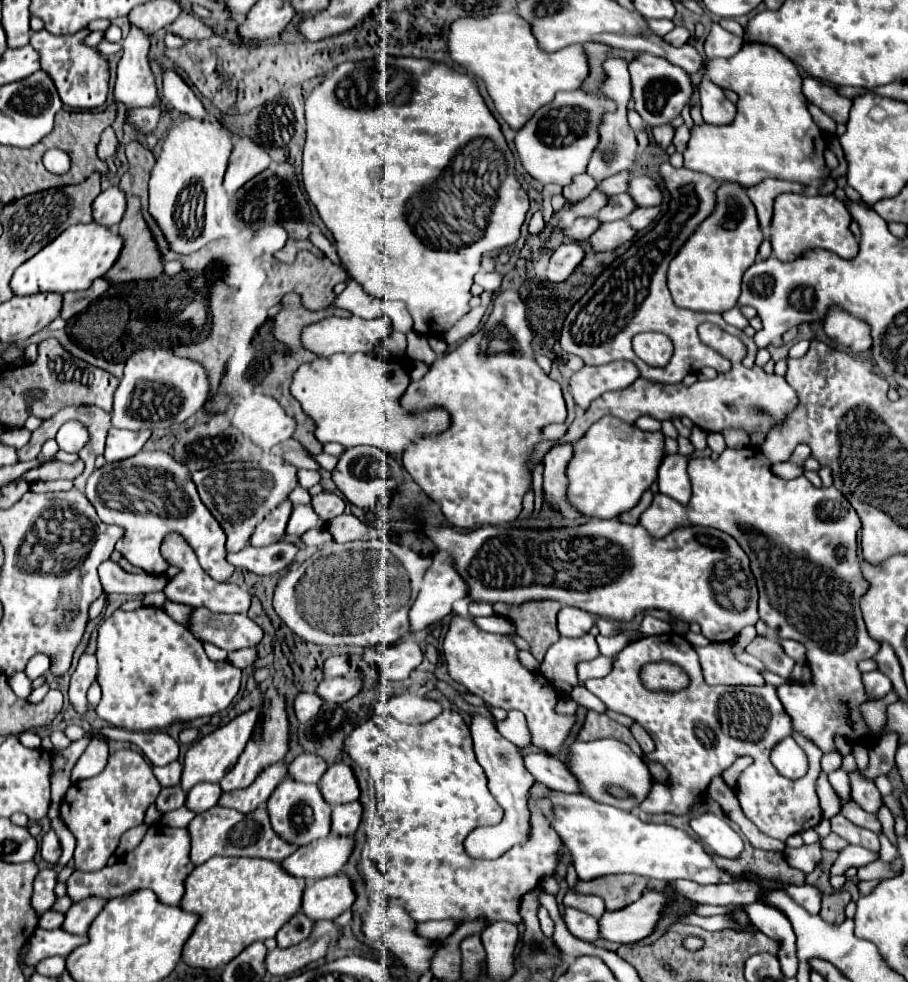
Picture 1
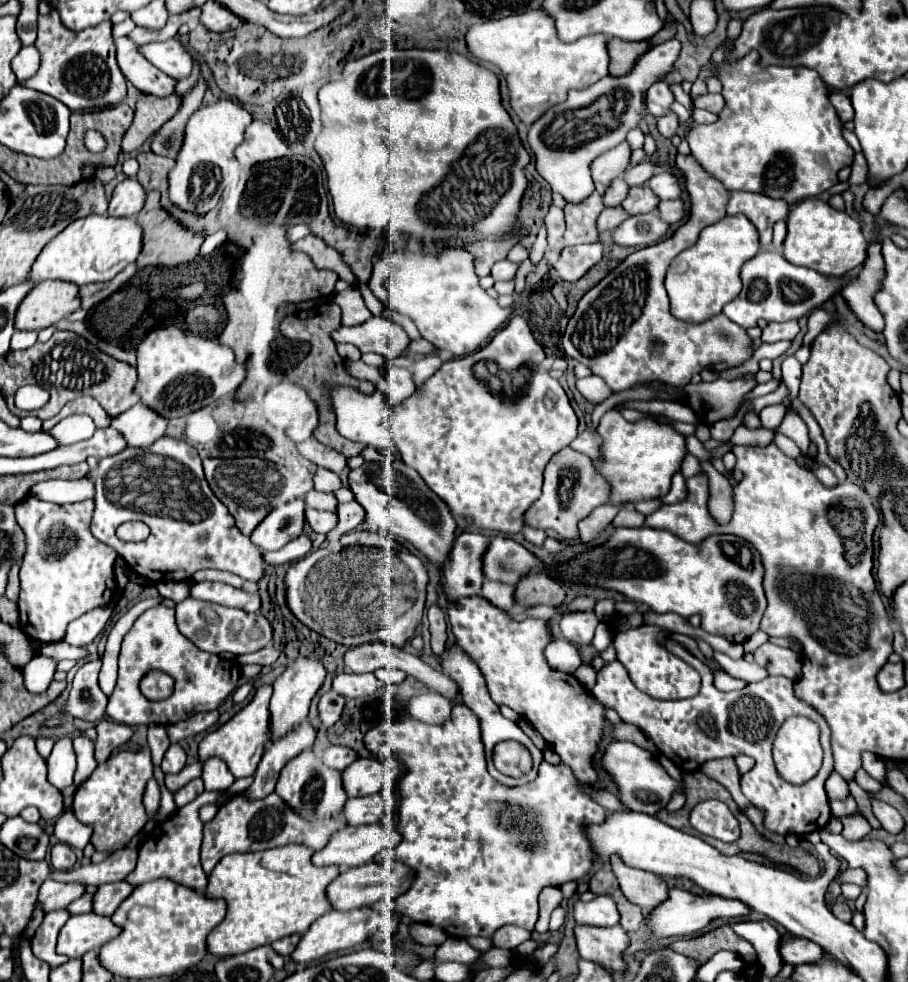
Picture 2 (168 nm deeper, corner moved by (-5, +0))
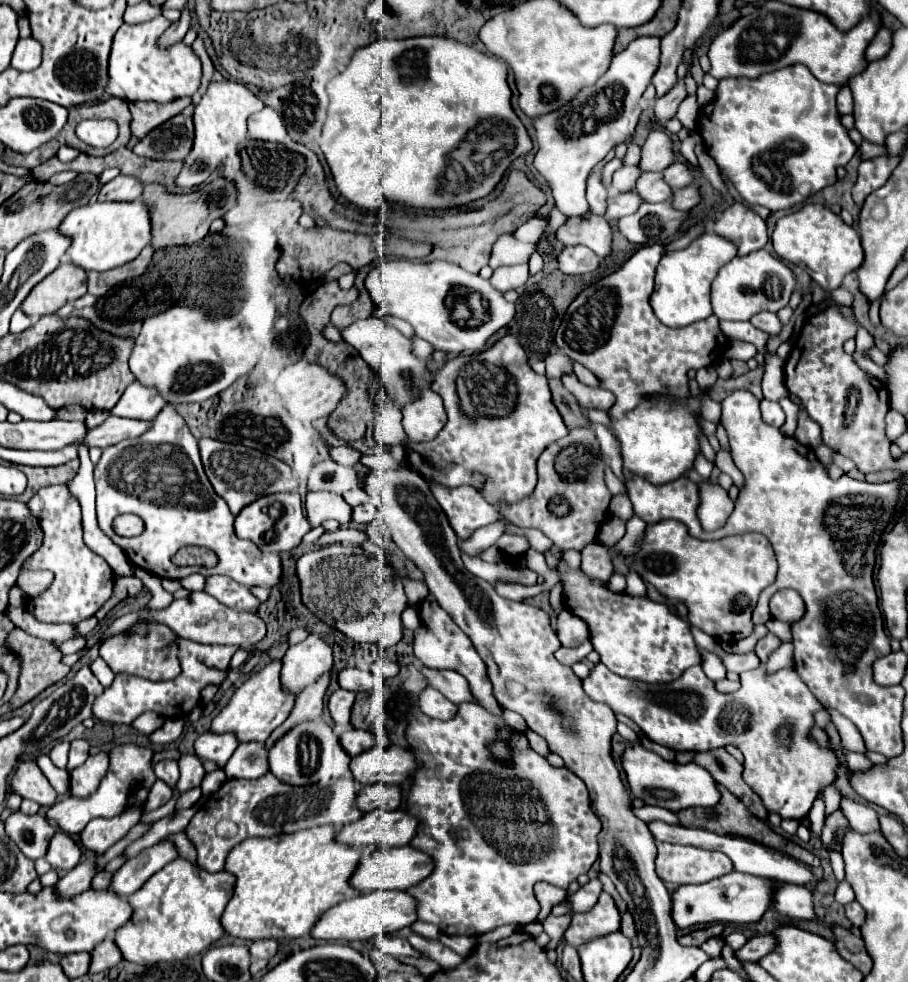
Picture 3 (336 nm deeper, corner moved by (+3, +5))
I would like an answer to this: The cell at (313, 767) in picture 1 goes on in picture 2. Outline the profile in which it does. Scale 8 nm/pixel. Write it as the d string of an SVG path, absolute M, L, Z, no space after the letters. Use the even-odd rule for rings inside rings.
M332 745L324 751L324 763L328 763L328 767L332 769L342 771L356 759L358 759L358 753L354 753L354 749L346 749L344 745Z

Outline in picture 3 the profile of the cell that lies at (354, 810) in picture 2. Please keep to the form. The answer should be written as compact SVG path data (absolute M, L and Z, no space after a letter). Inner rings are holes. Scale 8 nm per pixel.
M370 784L362 786L358 790L358 796L354 798L354 806L360 812L372 812L372 810L396 810L402 802L400 786L392 784Z

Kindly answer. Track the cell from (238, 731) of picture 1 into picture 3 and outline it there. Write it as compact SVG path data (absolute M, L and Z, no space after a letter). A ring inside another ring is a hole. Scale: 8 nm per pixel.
M280 660L270 662L264 666L260 672L252 674L232 696L232 700L222 708L222 712L212 720L210 732L214 734L234 734L240 744L244 742L266 742L266 736L274 728L278 728L286 716L290 714L290 708L294 706L294 696L286 694L280 690L278 682L278 670L280 670Z

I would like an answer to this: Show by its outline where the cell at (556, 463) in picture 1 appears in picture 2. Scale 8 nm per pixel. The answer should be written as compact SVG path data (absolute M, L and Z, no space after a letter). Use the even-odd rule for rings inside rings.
M566 447L566 449L558 451L552 457L552 461L546 465L542 497L524 513L524 521L528 527L542 529L542 531L556 531L564 539L576 539L578 537L578 521L582 521L582 517L588 517L596 507L606 505L608 499L610 499L610 483L598 473L598 469L594 469L594 463L590 467L590 457L580 451L574 451L572 447Z

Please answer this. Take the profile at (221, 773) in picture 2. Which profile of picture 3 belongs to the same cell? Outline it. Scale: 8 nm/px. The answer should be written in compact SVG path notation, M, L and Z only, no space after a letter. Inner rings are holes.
M212 732L202 734L196 742L196 756L202 760L212 760L216 762L220 768L226 766L228 758L232 756L232 752L238 748L238 742L234 740L234 736L226 734L226 736L216 736Z

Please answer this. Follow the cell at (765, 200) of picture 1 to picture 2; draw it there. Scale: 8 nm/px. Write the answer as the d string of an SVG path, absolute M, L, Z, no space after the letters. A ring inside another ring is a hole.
M734 191L730 195L728 213L746 215L748 221L756 227L758 237L760 237L760 247L764 249L772 243L772 225L778 219L784 219L788 215L788 205L786 201L776 201L762 193Z

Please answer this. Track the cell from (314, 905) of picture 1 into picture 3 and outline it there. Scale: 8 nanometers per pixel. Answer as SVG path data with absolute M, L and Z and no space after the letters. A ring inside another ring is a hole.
M410 846L402 848L378 848L372 854L360 858L356 870L350 876L350 886L360 894L372 890L408 890L410 886L422 882L434 868L434 862L424 854Z

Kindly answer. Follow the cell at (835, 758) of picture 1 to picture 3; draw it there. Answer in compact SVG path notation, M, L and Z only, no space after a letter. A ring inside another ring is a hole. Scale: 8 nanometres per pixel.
M830 784L828 788L824 788L824 792L822 792L822 798L824 798L824 802L826 802L826 816L830 814L830 812L834 812L834 810L838 810L840 808L840 800L842 800L842 792L834 786L834 784Z

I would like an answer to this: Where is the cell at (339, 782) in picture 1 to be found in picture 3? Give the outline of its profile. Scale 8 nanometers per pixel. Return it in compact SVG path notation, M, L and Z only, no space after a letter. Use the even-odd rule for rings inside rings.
M402 746L370 748L350 762L352 778L356 784L400 784L412 776L416 768L416 756L412 750Z

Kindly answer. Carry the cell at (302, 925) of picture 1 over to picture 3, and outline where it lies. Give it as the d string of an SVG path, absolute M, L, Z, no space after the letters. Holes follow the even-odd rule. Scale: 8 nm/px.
M258 940L250 946L250 954L252 958L264 958L264 960L270 960L278 950L278 940Z

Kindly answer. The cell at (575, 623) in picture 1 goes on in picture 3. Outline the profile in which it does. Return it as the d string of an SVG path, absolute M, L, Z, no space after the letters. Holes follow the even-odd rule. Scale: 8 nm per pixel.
M562 610L556 622L556 634L562 646L580 646L588 638L588 626L582 618L574 616L570 610Z

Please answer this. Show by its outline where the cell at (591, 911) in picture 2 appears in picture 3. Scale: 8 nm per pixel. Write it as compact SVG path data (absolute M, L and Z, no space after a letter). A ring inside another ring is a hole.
M602 892L598 902L588 912L572 914L572 922L564 932L564 938L570 946L578 948L594 936L604 936L620 928L618 908L608 892Z

